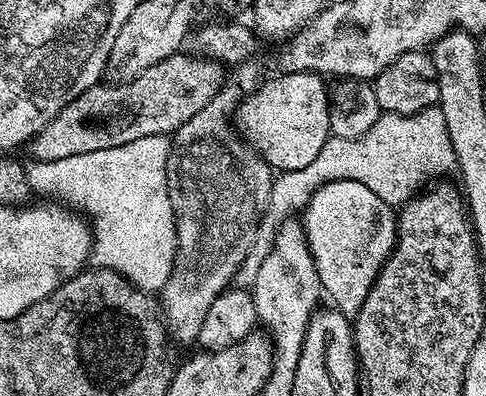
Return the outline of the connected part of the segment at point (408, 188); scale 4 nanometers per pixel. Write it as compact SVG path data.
M438 106L425 108L422 112L412 113L410 116L383 111L376 126L372 126L372 130L368 130L368 134L360 138L330 135L324 142L320 154L316 154L316 159L308 162L304 170L283 172L275 179L266 212L258 224L258 237L238 271L237 283L242 286L253 285L256 272L260 270L264 258L270 252L279 226L294 213L292 211L296 208L301 209L320 186L337 180L361 182L362 185L368 186L368 190L372 190L372 194L376 194L376 198L384 198L384 202L391 206L401 206L414 197L425 185L422 184L425 180L433 181L435 178L445 177L442 176L445 172L453 173L455 168L452 138L441 107Z

